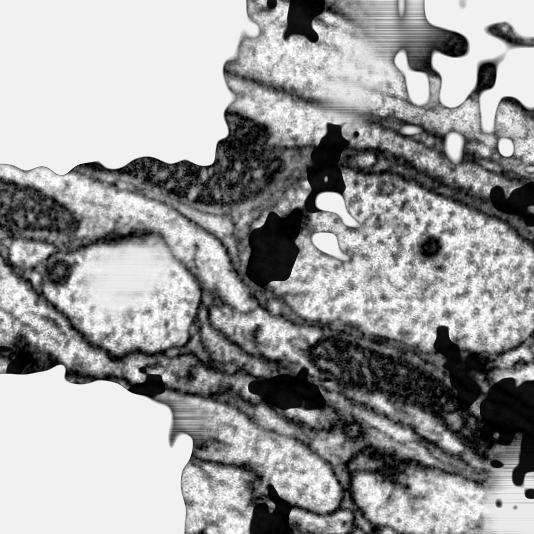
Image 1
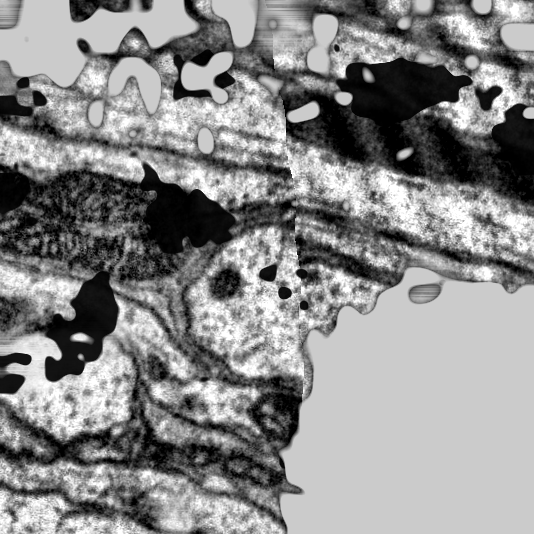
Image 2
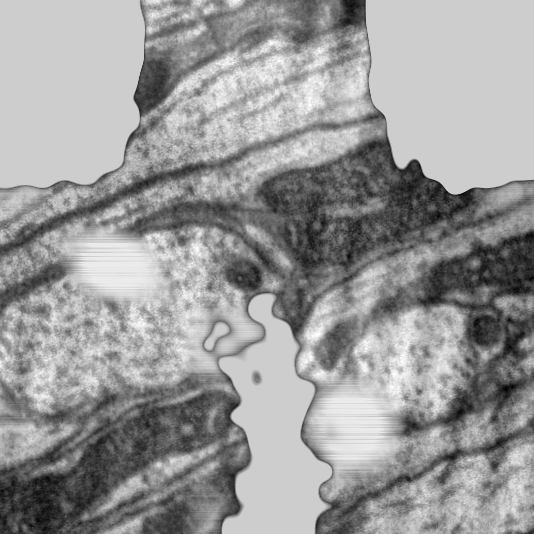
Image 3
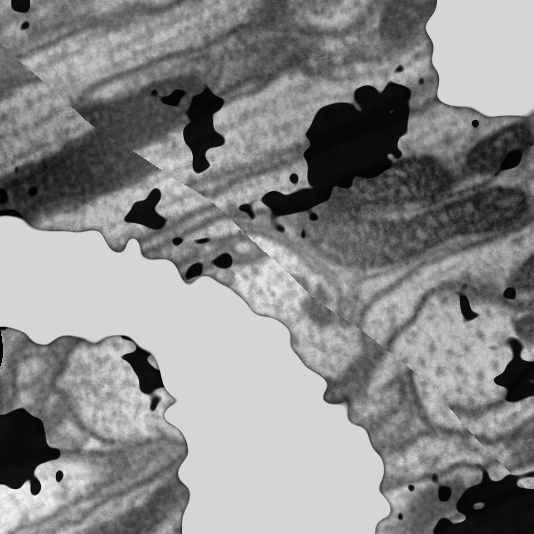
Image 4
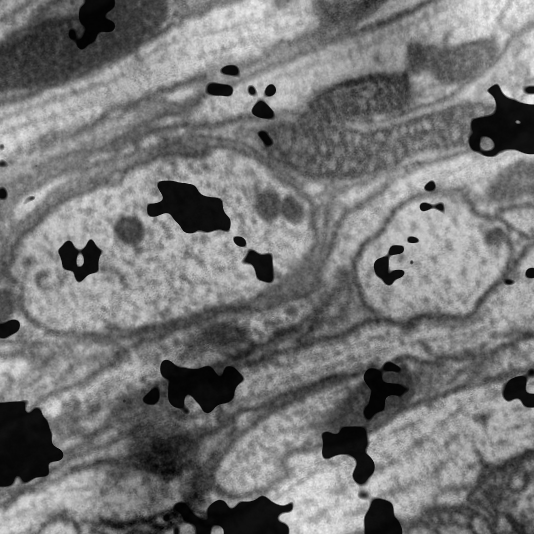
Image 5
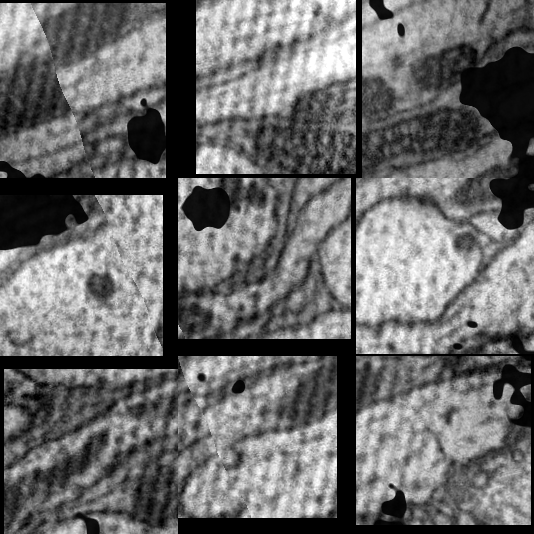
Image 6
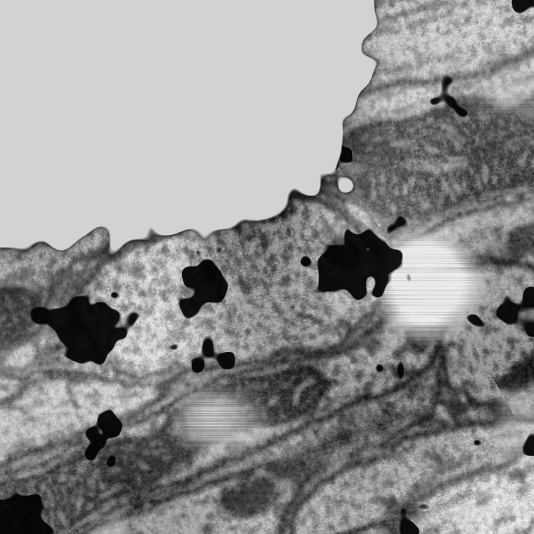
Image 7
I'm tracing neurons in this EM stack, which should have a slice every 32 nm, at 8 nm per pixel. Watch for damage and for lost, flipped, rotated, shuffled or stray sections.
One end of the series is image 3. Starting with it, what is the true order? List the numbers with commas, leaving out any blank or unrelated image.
3, 7, 2, 1, 4, 6, 5

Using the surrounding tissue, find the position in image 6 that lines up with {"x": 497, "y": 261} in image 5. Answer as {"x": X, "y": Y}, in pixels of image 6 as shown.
{"x": 467, "y": 264}

